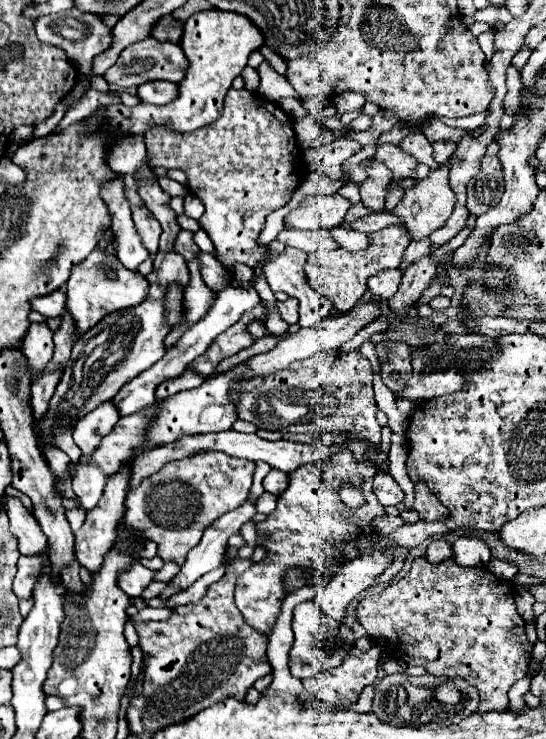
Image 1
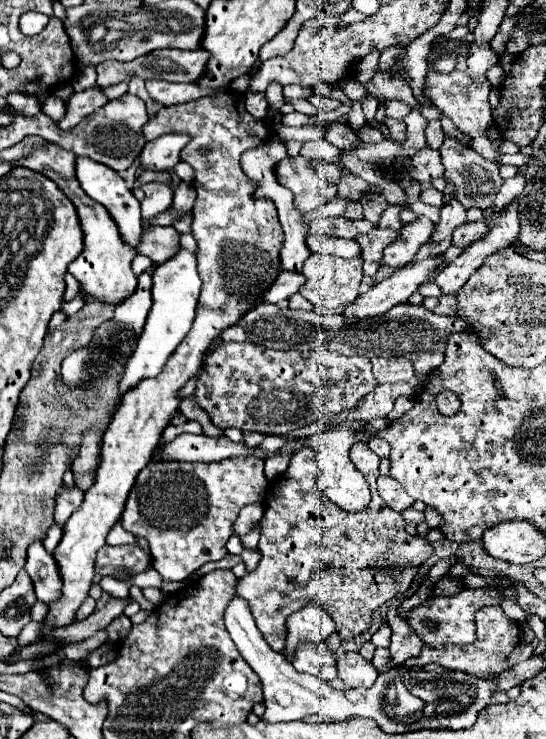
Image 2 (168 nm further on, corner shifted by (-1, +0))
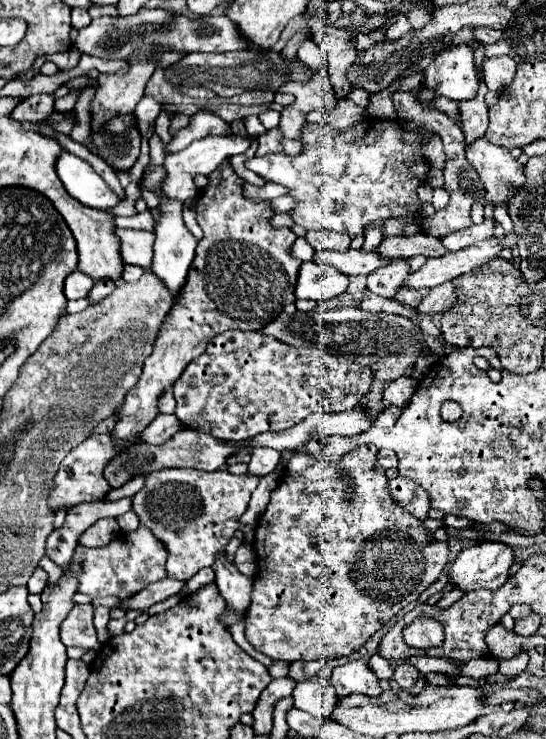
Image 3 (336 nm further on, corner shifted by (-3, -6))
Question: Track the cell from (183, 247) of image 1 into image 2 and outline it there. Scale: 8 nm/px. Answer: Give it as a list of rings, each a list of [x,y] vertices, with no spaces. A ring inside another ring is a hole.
[[[157,226],[153,232],[145,232],[145,240],[141,240],[139,254],[149,256],[153,262],[163,264],[179,252],[179,232],[173,226]]]

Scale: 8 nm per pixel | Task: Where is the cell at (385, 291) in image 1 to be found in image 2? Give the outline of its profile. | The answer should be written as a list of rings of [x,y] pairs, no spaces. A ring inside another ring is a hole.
[[[373,228],[367,234],[357,236],[357,244],[361,246],[361,258],[363,258],[363,272],[365,276],[375,276],[381,268],[381,260],[383,260],[383,250],[385,246],[395,240],[397,234],[391,230],[381,230],[381,228]]]

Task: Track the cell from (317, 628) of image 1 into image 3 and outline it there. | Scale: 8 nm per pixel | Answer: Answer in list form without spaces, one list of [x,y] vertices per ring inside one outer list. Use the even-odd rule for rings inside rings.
[[[309,678],[307,682],[301,682],[293,690],[295,708],[309,712],[319,722],[329,722],[331,712],[337,706],[335,688],[331,682],[325,682],[321,678]]]

